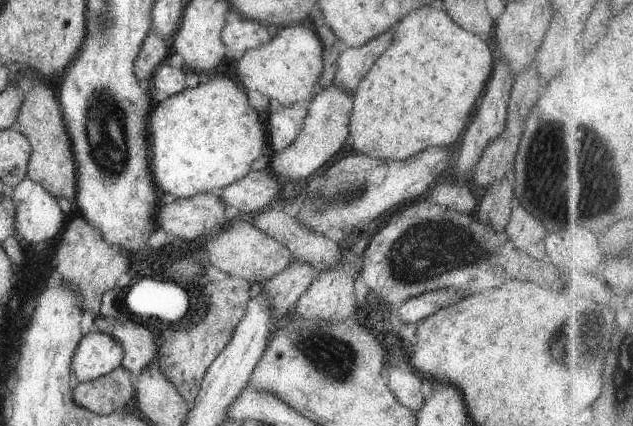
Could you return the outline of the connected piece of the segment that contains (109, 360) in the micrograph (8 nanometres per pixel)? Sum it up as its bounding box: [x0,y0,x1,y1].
[72,333,123,382]

